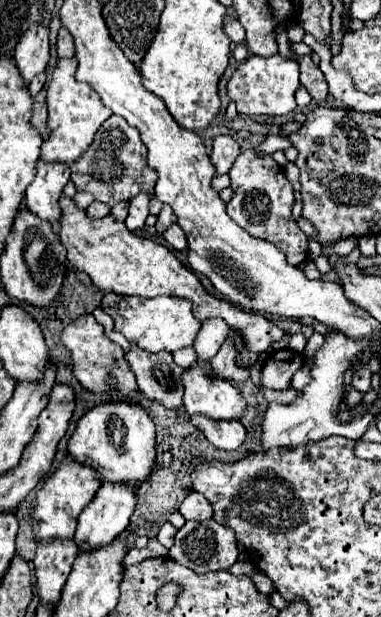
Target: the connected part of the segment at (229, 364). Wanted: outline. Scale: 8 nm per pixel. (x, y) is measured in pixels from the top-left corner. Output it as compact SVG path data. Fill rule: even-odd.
M227 339L219 353L211 359L211 369L217 377L221 379L231 379L231 381L245 381L249 377L249 371L239 369L235 365L235 343L233 339Z

